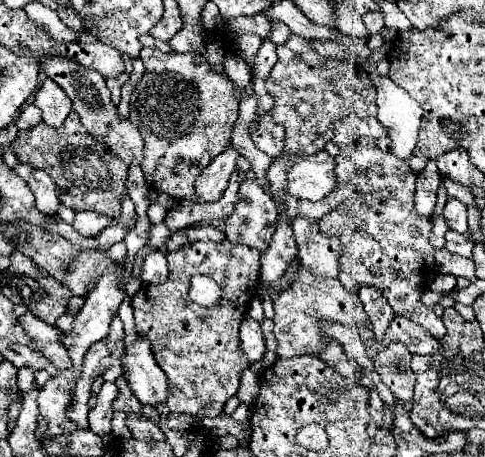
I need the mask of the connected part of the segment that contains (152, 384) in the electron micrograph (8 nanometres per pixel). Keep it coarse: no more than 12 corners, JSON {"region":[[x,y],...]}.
{"region":[[138,337],[122,367],[142,405],[168,401],[168,379]]}

